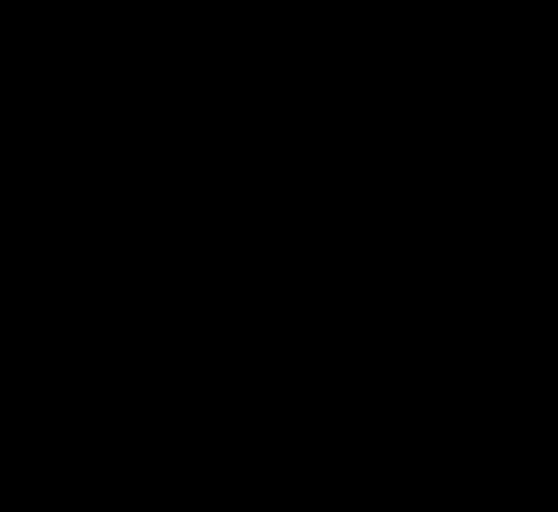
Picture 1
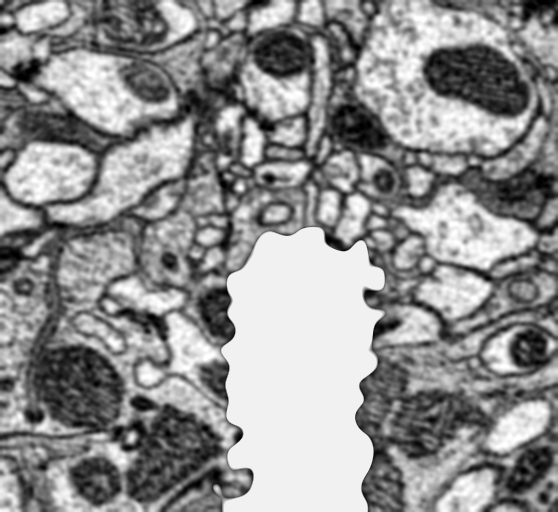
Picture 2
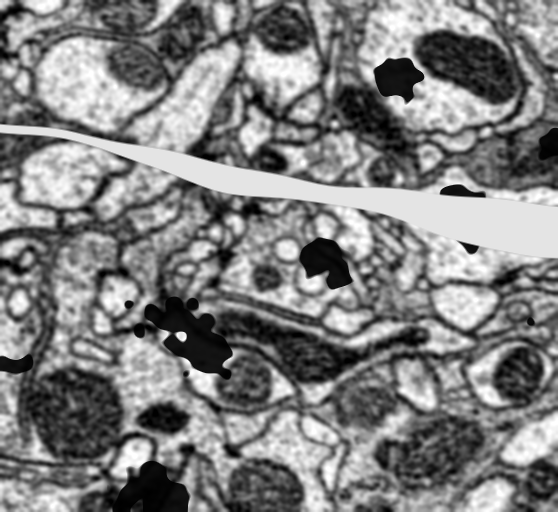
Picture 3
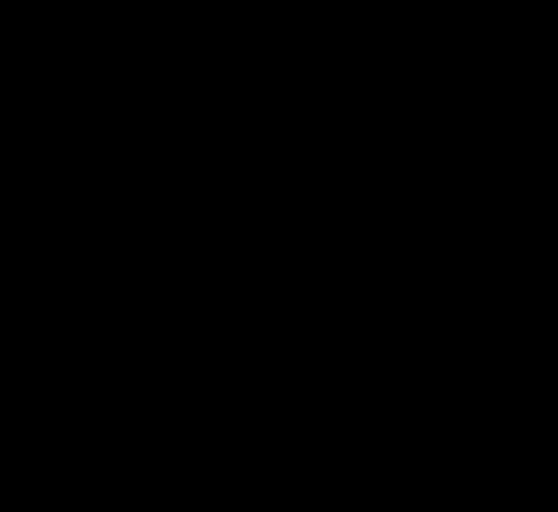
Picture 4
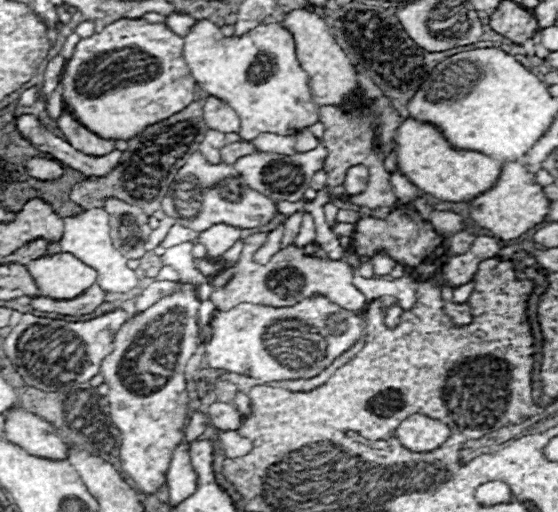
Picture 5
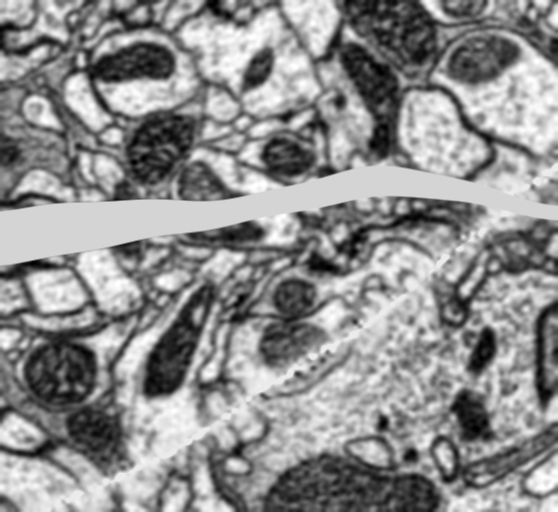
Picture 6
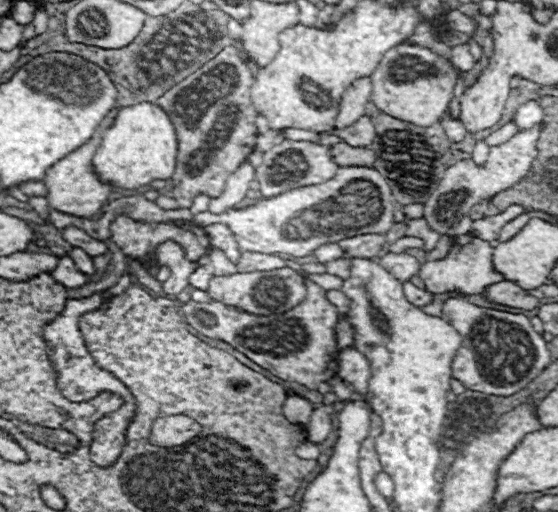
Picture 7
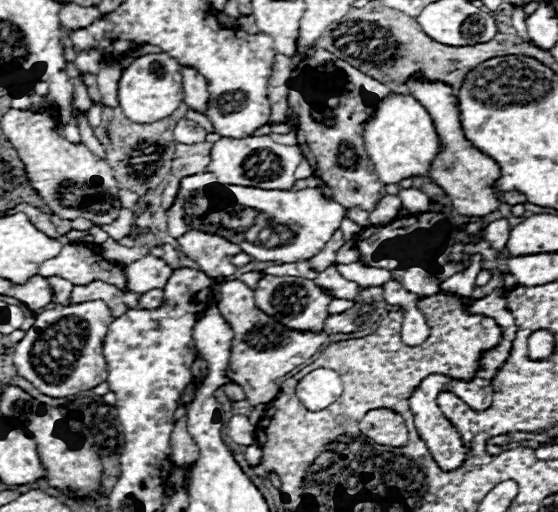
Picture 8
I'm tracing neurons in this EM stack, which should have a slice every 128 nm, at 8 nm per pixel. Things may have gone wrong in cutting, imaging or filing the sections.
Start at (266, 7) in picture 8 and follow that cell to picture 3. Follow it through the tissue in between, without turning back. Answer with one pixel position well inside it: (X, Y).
(162, 138)

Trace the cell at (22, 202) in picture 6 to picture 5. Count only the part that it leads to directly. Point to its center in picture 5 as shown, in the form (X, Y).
(25, 254)

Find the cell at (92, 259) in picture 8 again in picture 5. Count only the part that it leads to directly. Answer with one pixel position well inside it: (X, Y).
(86, 236)

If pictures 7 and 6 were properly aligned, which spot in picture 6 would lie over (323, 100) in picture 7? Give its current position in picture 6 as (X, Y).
(241, 90)

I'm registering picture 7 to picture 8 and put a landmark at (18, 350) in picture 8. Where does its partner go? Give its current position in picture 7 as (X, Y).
(539, 350)

